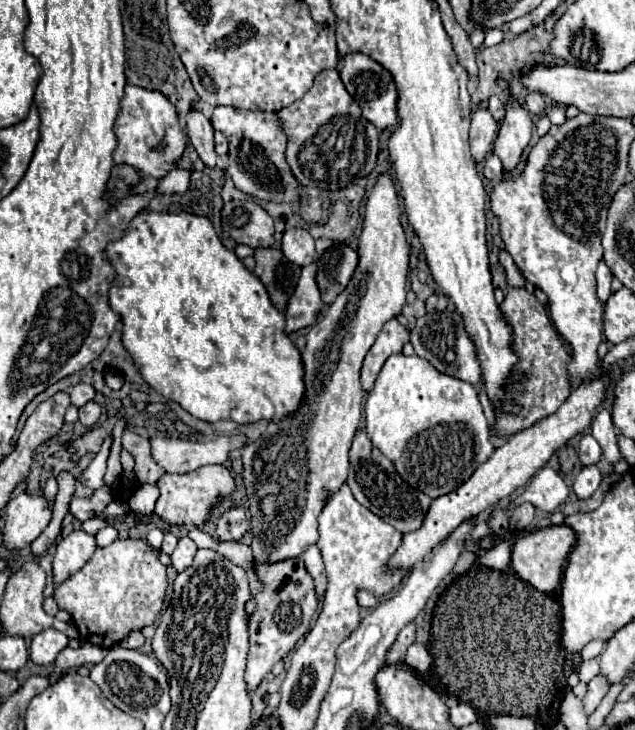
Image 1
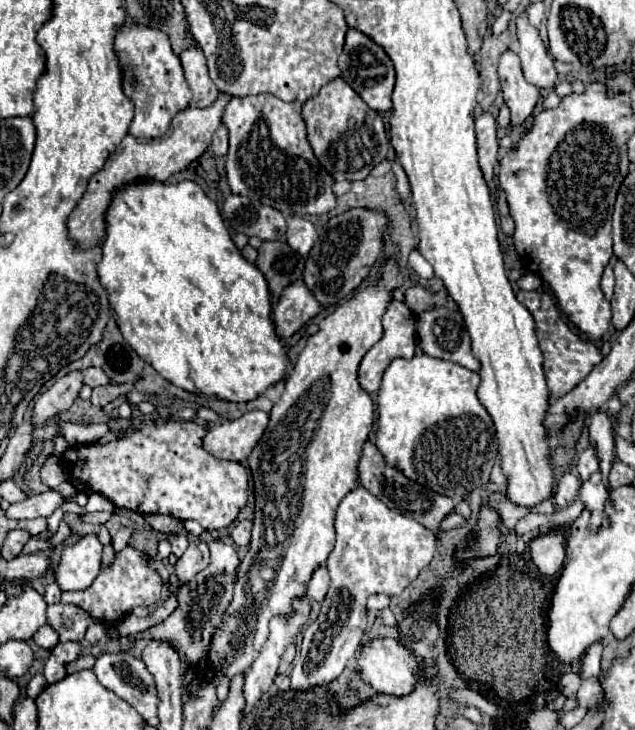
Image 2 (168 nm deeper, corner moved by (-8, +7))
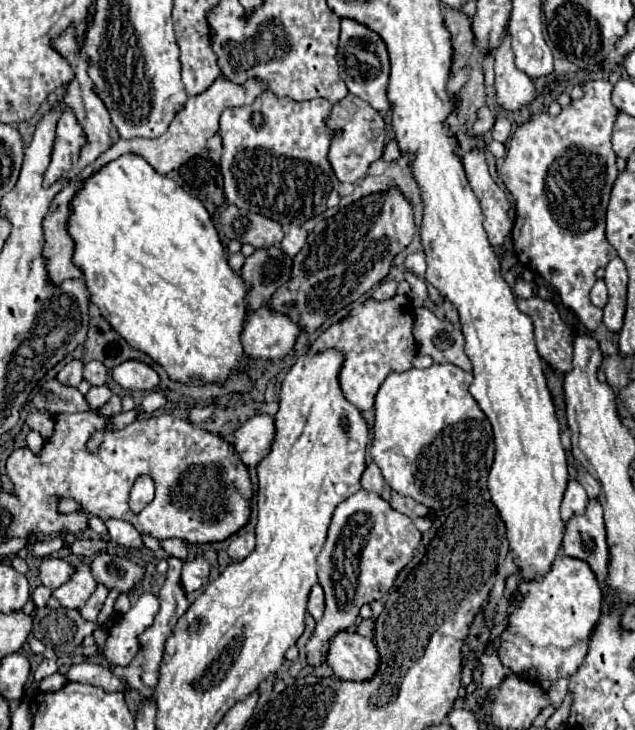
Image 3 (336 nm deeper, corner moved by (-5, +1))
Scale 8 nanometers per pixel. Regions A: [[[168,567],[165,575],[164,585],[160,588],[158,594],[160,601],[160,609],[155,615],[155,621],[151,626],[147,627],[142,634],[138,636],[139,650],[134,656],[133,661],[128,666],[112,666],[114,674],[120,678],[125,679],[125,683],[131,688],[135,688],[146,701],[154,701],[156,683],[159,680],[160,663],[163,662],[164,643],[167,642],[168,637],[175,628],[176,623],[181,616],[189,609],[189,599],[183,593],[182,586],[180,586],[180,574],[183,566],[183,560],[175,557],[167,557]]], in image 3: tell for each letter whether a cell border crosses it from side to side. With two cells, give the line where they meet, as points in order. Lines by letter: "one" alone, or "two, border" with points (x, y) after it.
A: one

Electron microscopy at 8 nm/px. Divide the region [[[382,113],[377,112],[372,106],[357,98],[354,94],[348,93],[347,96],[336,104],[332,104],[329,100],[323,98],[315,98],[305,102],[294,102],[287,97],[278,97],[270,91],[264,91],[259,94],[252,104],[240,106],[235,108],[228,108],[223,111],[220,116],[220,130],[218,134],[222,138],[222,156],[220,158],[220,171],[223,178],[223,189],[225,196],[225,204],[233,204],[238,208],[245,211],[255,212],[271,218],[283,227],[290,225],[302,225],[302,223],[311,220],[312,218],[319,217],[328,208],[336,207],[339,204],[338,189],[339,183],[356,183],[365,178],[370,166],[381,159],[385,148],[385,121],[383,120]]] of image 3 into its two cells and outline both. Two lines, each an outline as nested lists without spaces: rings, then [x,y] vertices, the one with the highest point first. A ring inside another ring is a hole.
[[[264,91],[252,104],[225,109],[220,116],[218,130],[222,138],[219,167],[223,178],[225,204],[262,214],[283,227],[301,226],[302,223],[319,217],[328,208],[338,206],[339,179],[333,173],[328,159],[332,133],[324,123],[331,108],[332,103],[323,98],[294,102],[287,97],[278,97],[273,92]]]
[[[348,93],[345,98],[332,104],[329,116],[324,123],[332,133],[328,159],[339,183],[356,183],[362,180],[367,175],[370,166],[379,158],[381,159],[386,144],[386,123],[383,119],[382,113],[377,112],[354,94]]]

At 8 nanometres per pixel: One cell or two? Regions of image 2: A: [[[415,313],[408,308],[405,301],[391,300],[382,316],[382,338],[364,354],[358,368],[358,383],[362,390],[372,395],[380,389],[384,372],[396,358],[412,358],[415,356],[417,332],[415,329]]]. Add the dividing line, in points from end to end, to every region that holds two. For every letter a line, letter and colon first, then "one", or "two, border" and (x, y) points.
A: one

